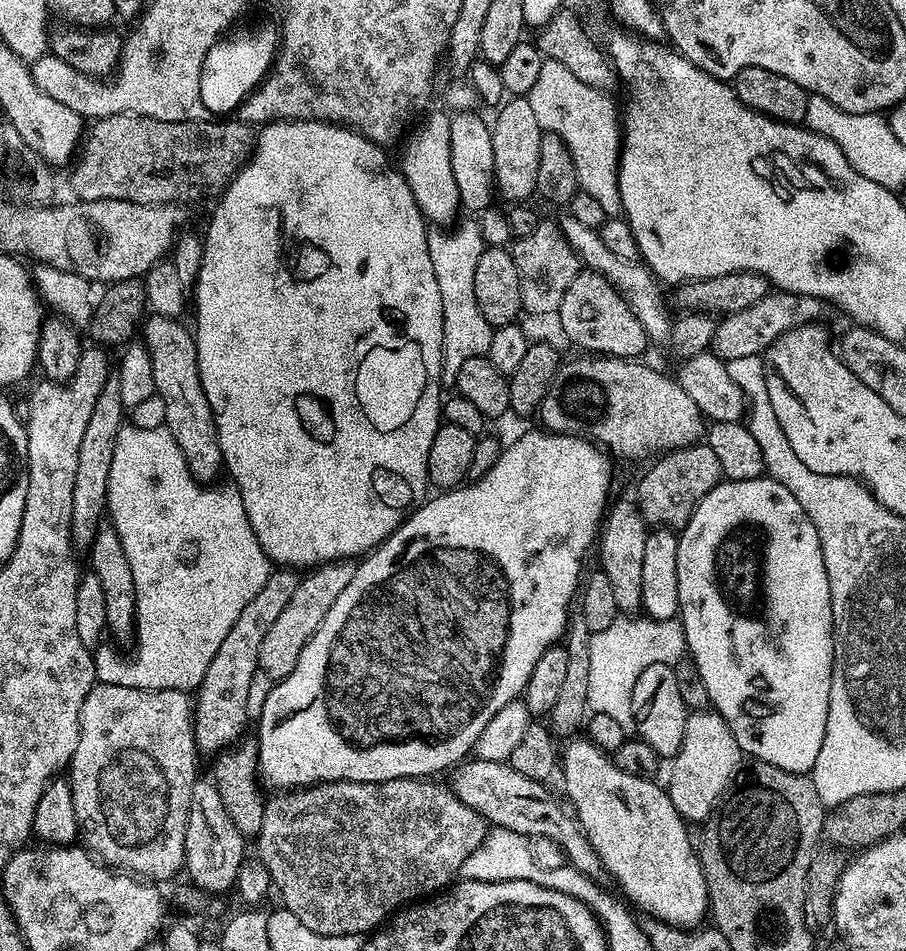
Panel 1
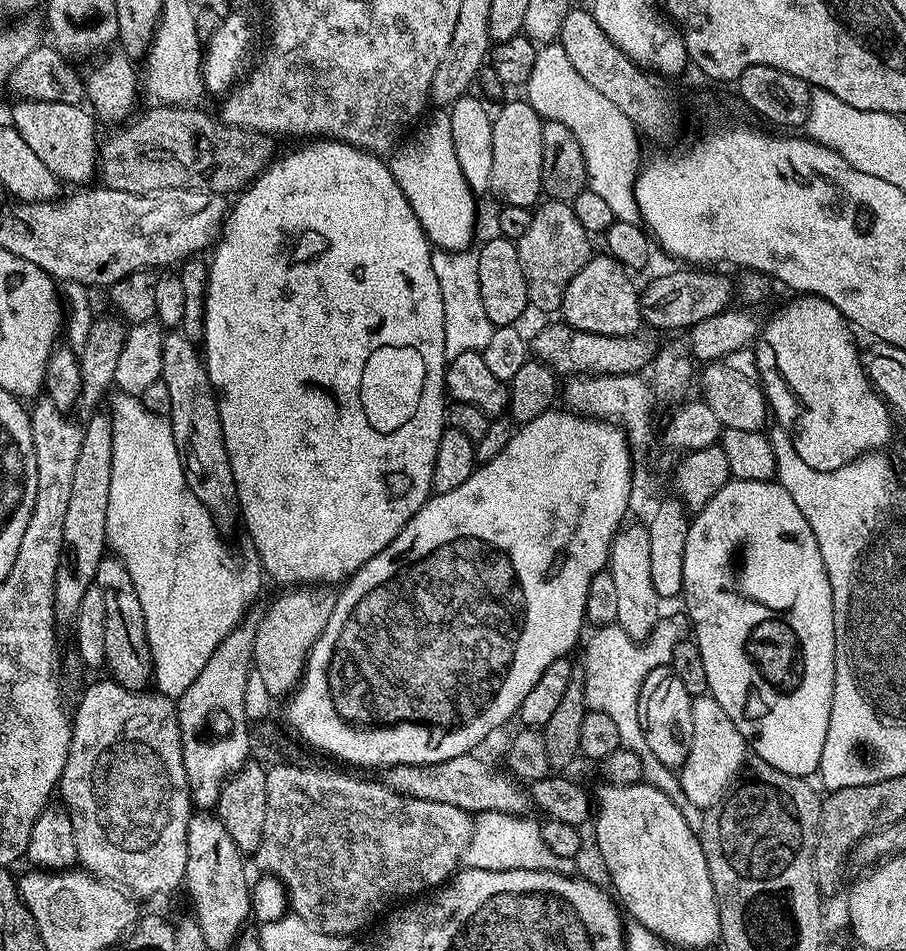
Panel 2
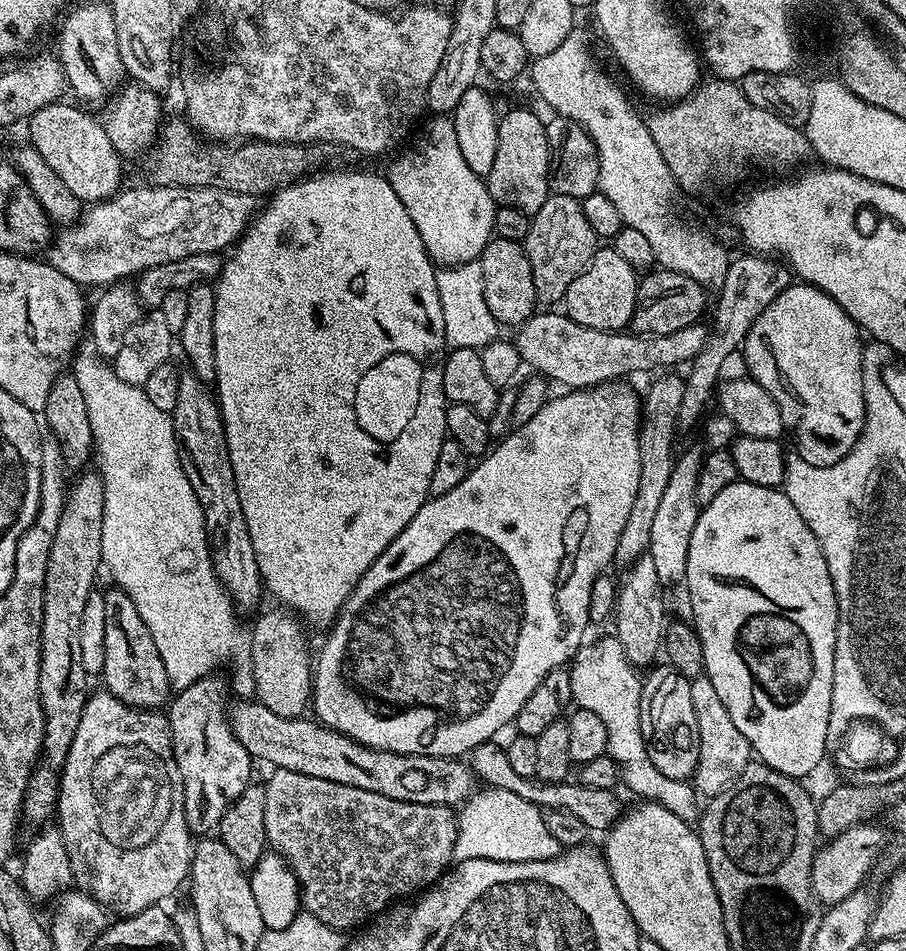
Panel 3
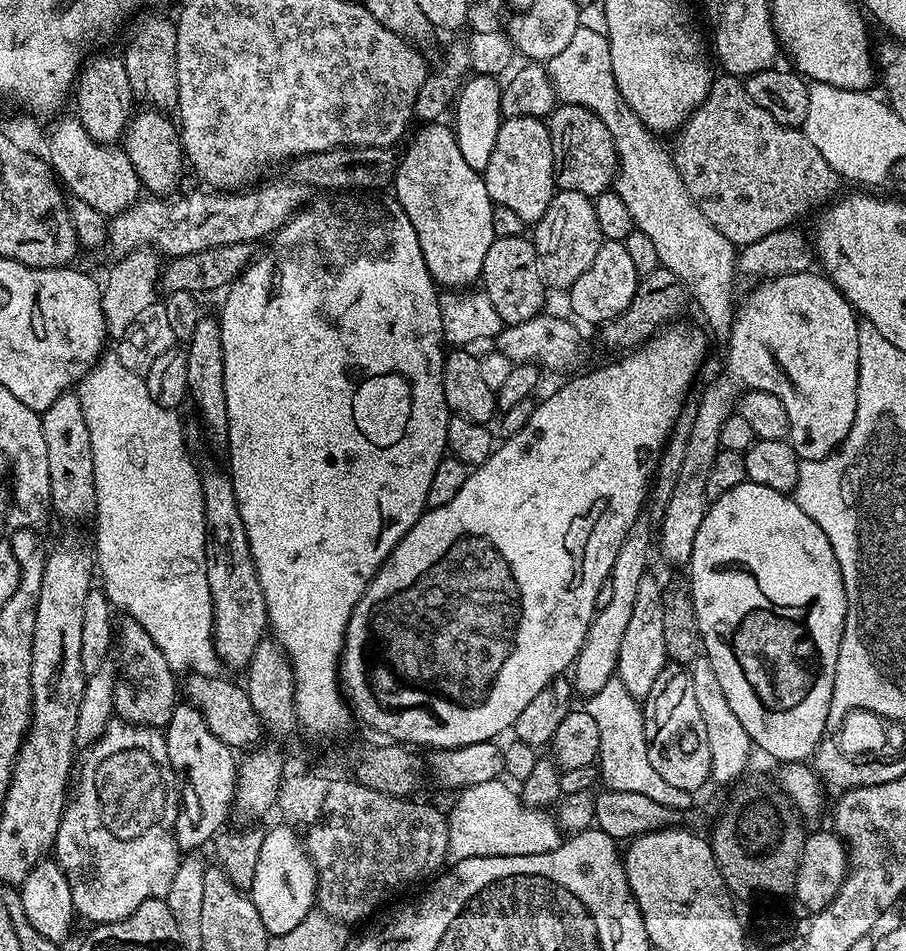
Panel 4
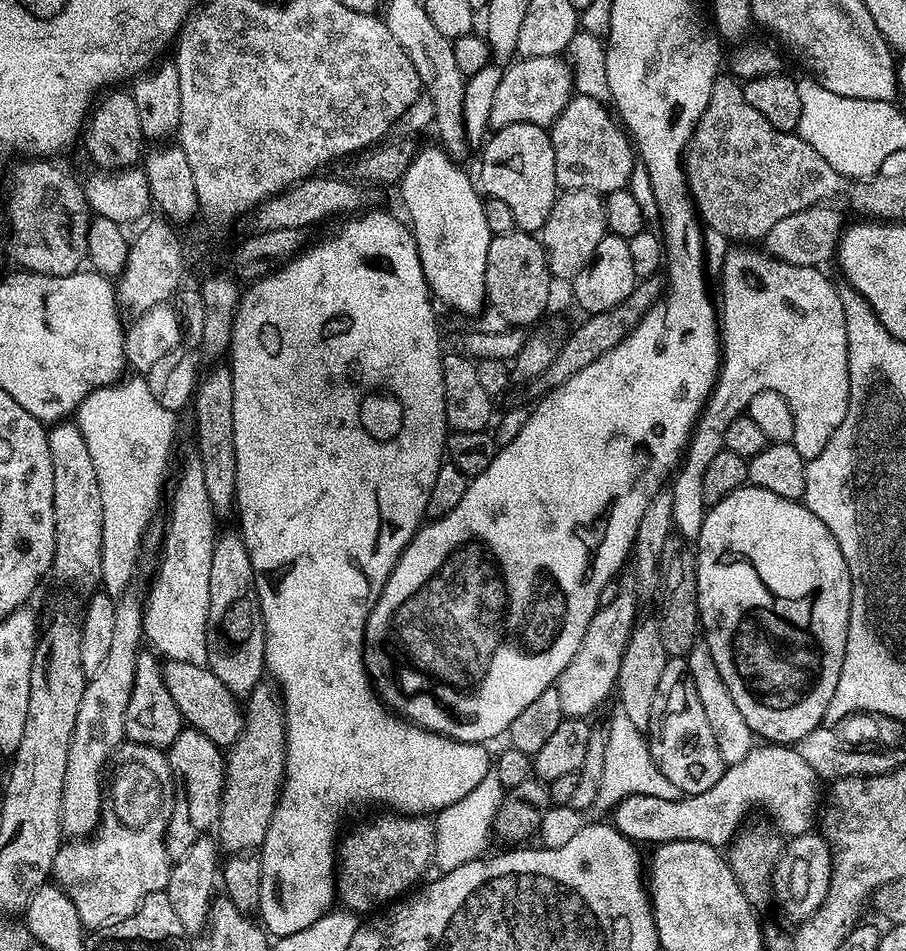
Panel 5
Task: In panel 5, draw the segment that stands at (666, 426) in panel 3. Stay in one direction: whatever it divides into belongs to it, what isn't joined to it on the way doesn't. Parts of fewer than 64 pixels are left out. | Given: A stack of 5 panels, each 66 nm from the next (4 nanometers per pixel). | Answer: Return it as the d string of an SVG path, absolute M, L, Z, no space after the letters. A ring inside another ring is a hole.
M632 574L623 576L619 577L620 592L614 602L606 602L597 608L594 618L590 618L590 626L586 626L586 634L582 634L582 646L578 646L578 654L566 662L566 670L562 670L562 674L556 677L554 686L562 701L565 717L591 717L591 712L598 711L607 702L608 695L611 697L615 693L624 647L638 623L636 578Z

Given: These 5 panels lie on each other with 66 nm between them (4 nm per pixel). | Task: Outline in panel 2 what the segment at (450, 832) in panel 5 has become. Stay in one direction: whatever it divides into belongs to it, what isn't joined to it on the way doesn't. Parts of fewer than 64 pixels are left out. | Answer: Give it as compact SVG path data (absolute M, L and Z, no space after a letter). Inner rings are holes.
M482 812L475 817L472 826L470 846L466 846L463 867L481 868L482 870L542 870L550 872L559 869L562 860L548 848L543 840L541 825L527 820L529 817L515 812Z

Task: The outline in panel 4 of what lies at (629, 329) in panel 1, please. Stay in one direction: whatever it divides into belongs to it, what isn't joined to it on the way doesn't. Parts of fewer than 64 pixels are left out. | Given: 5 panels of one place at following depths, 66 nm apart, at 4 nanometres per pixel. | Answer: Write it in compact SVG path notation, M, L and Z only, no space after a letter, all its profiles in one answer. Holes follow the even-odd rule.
M605 240L600 245L594 262L590 262L590 267L582 273L582 278L578 278L578 282L574 282L571 288L567 289L568 304L573 312L571 315L577 321L585 320L593 326L599 326L608 320L618 318L626 310L626 306L630 306L639 282L640 275L634 270L624 241Z

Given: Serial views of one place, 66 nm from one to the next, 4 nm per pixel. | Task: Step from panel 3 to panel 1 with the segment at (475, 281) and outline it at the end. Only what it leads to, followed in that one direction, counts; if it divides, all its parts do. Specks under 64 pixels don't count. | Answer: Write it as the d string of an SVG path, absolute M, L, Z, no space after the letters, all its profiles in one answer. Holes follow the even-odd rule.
M472 220L464 221L454 230L446 230L448 229L429 229L427 250L430 251L430 260L434 262L434 276L442 297L443 370L441 381L450 386L455 383L462 363L469 358L487 355L495 329L484 319L474 291L474 273L478 259L486 247L482 230Z

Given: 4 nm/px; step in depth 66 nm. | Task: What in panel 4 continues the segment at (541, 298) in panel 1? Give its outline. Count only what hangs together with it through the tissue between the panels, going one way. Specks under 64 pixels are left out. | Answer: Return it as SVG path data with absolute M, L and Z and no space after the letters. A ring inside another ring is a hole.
M574 190L557 191L550 206L546 206L546 214L542 214L542 218L537 220L534 225L536 233L531 233L530 239L538 254L540 273L544 275L544 283L549 289L567 290L571 288L574 282L578 282L578 278L582 278L582 273L590 267L590 262L594 262L600 245L605 241L602 230L598 230L598 218L594 215L592 201L593 197L578 194Z

